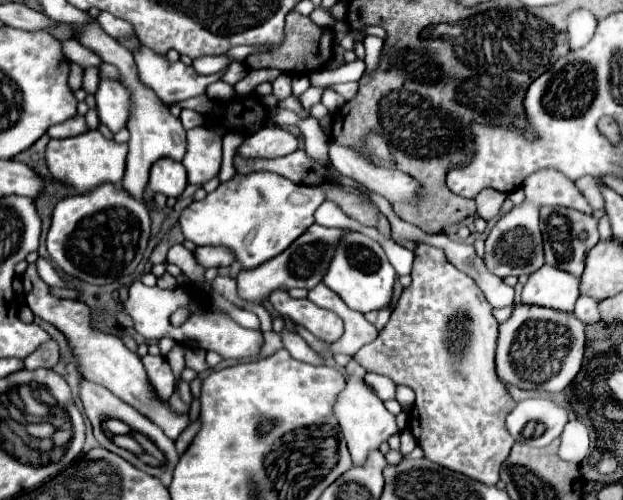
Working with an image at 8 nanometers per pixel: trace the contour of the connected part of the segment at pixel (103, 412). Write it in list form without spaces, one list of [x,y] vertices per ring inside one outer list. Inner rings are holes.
[[[81,381],[81,401],[83,401],[83,407],[85,407],[85,413],[87,413],[87,417],[89,417],[89,421],[91,421],[91,425],[93,425],[93,433],[95,433],[95,439],[99,441],[99,445],[101,447],[105,447],[105,449],[109,449],[109,451],[113,451],[113,453],[119,453],[119,457],[123,457],[125,461],[129,461],[131,465],[135,465],[137,469],[141,469],[141,471],[145,471],[145,473],[149,473],[149,475],[155,475],[155,477],[159,477],[161,473],[165,473],[165,471],[173,471],[173,467],[175,467],[175,463],[179,461],[179,453],[177,453],[177,449],[175,449],[175,441],[171,441],[153,421],[149,421],[145,415],[141,415],[139,411],[135,411],[131,405],[127,405],[125,401],[119,401],[119,397],[115,397],[113,393],[109,393],[107,389],[103,389],[101,385],[97,385],[97,383],[91,383],[91,381]],[[107,419],[119,419],[119,421],[123,421],[123,423],[127,423],[131,429],[135,429],[135,431],[139,431],[139,433],[143,433],[143,435],[147,435],[163,453],[165,453],[165,457],[167,457],[167,465],[165,467],[149,467],[149,465],[145,465],[145,463],[141,463],[133,453],[129,453],[129,451],[125,451],[125,449],[121,449],[121,447],[117,447],[111,439],[107,439],[105,437],[105,433],[103,433],[103,429],[101,429],[101,423],[103,421],[107,421]]]

